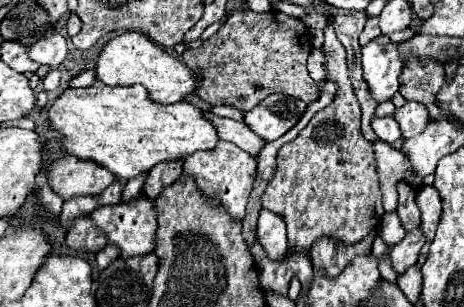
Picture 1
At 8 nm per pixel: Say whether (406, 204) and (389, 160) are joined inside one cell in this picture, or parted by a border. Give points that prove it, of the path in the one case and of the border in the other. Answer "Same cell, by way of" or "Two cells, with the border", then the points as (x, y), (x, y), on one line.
Two cells, with the border (396, 211), (396, 205), (398, 204), (397, 184), (406, 179)

